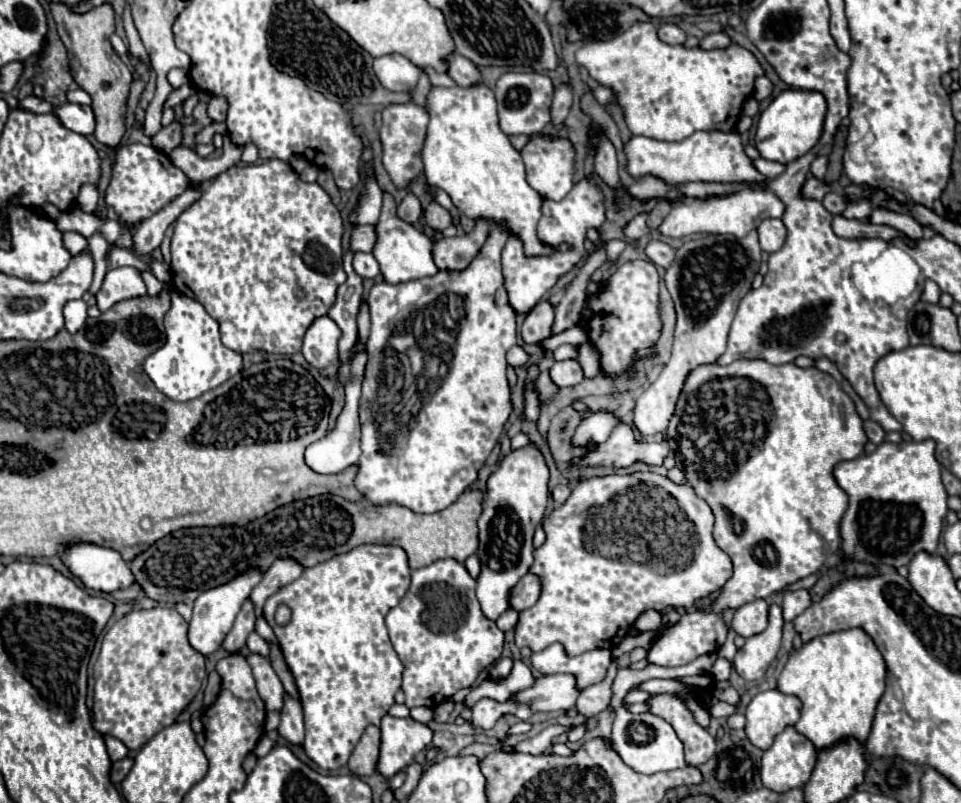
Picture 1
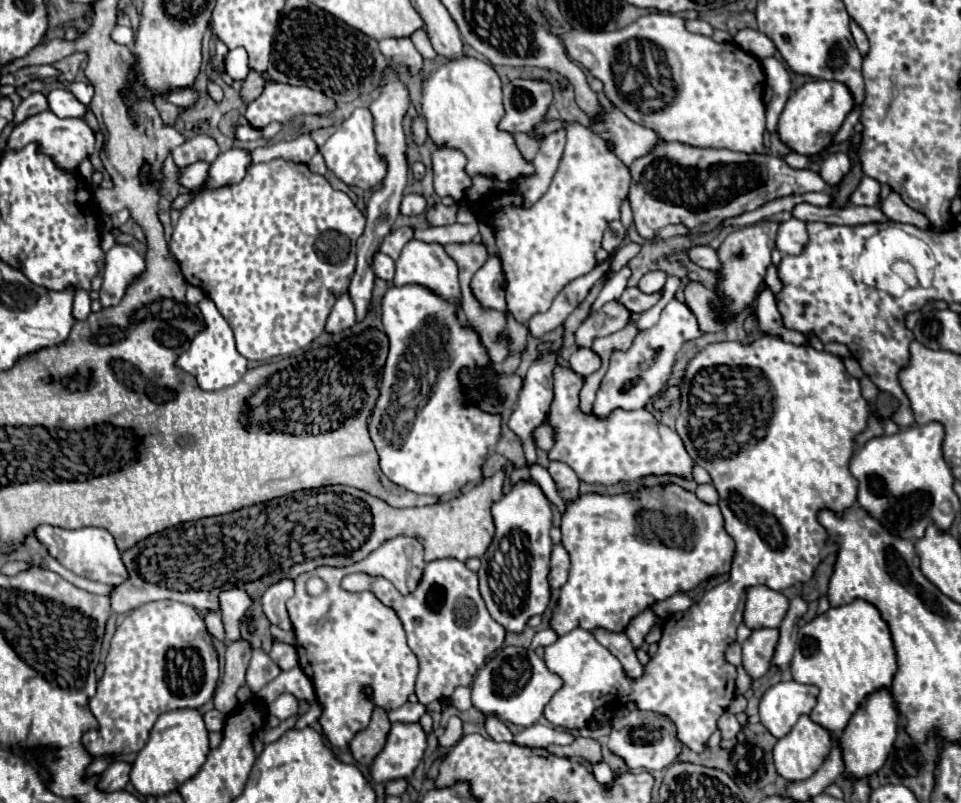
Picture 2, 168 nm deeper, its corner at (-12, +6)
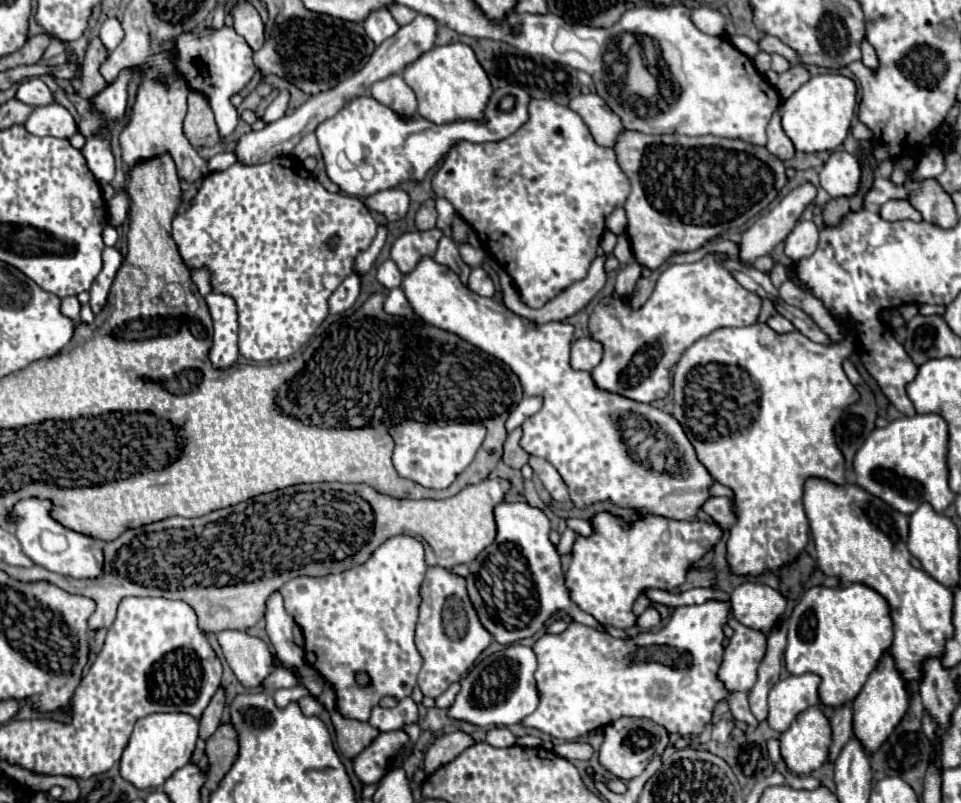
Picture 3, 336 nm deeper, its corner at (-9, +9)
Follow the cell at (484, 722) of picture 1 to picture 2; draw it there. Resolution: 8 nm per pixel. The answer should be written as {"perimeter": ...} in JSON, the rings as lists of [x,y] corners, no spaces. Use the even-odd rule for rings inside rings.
{"perimeter":[[[486,715],[486,731],[494,741],[512,741],[512,733],[510,729],[504,725],[504,721],[500,721],[498,717]]]}

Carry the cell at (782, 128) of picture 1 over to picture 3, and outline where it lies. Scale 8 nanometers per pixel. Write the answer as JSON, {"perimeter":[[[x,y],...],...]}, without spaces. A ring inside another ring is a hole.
{"perimeter":[[[817,74],[805,82],[791,98],[781,106],[783,130],[799,152],[835,150],[849,134],[849,126],[855,114],[857,88],[855,82],[841,74]]]}

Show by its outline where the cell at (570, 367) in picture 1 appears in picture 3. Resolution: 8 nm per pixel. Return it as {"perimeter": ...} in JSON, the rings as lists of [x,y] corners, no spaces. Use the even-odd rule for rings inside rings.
{"perimeter":[[[591,336],[579,338],[571,344],[571,366],[575,370],[591,372],[601,362],[601,356],[603,356],[603,346]]]}

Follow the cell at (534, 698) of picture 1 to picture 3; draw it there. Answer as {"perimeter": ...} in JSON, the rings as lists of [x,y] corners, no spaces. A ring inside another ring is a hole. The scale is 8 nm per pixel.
{"perimeter":[[[511,644],[501,652],[481,660],[459,684],[461,690],[449,706],[447,716],[451,720],[463,720],[481,728],[487,726],[511,726],[521,722],[527,714],[537,708],[539,696],[535,688],[535,654],[529,646]]]}

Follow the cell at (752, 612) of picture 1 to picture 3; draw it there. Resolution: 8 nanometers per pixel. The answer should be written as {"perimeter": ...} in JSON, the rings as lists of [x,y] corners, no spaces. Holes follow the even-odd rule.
{"perimeter":[[[743,582],[731,592],[735,618],[763,634],[769,634],[785,612],[785,598],[767,584]]]}

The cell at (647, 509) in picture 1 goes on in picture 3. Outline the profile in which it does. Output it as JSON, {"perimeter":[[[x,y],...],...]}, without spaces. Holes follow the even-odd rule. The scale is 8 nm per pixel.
{"perimeter":[[[603,512],[593,518],[593,536],[577,536],[573,558],[565,574],[571,600],[601,624],[615,628],[631,628],[635,614],[631,610],[635,598],[647,588],[673,590],[683,584],[687,570],[721,538],[721,528],[707,522],[671,522],[661,516],[645,516],[627,522],[625,530],[615,516]],[[671,524],[679,524],[679,534],[671,534]]]}

